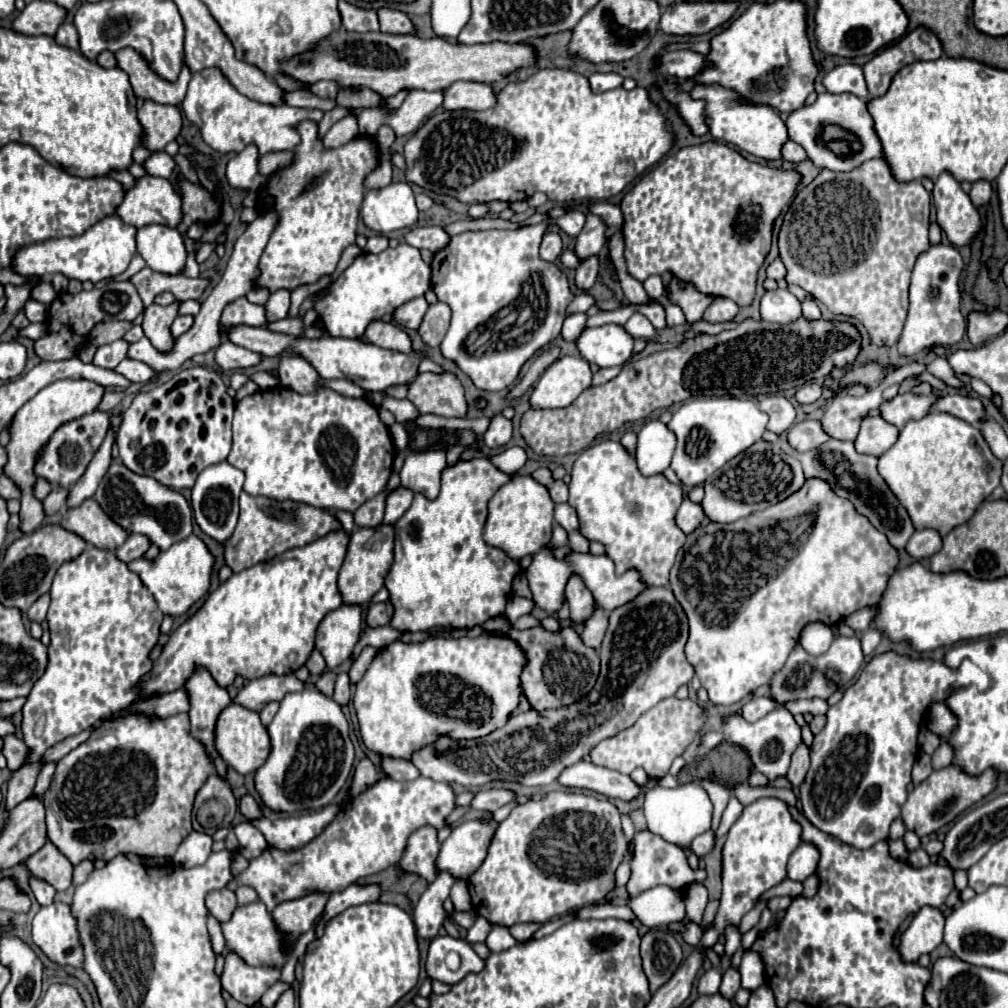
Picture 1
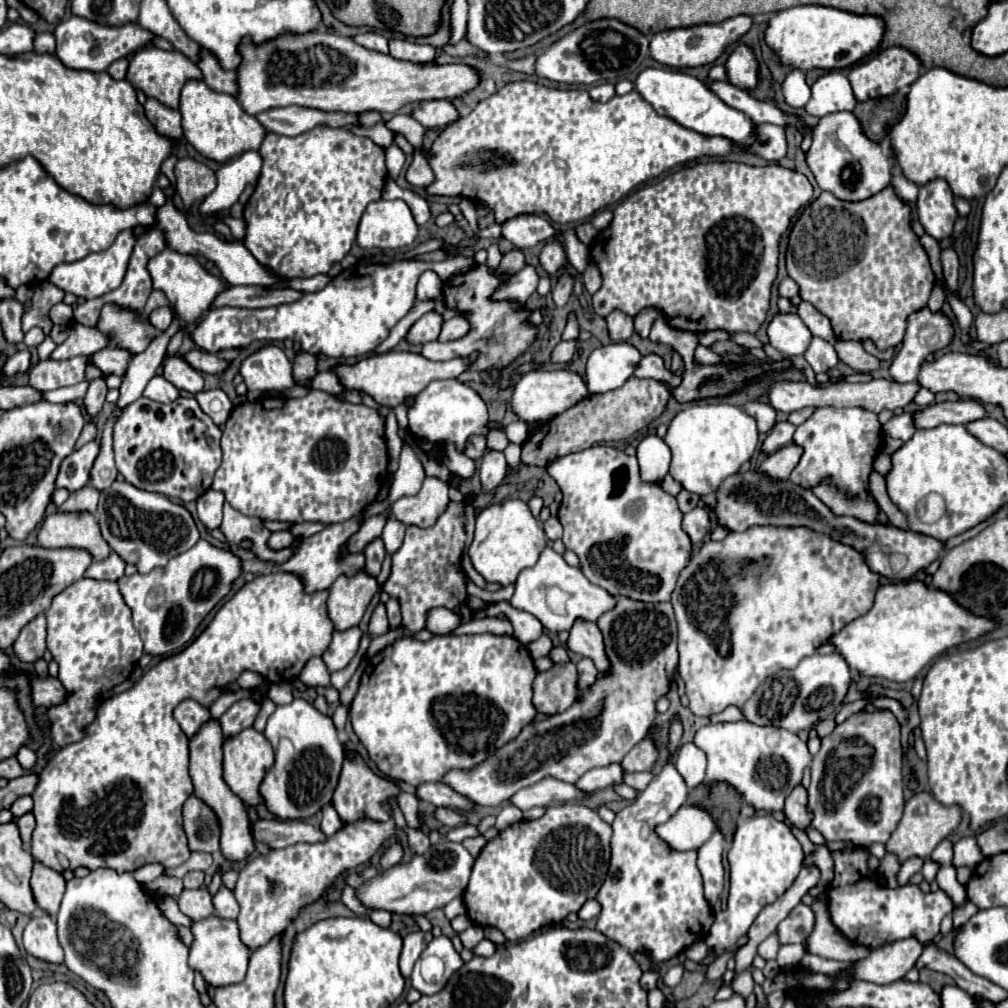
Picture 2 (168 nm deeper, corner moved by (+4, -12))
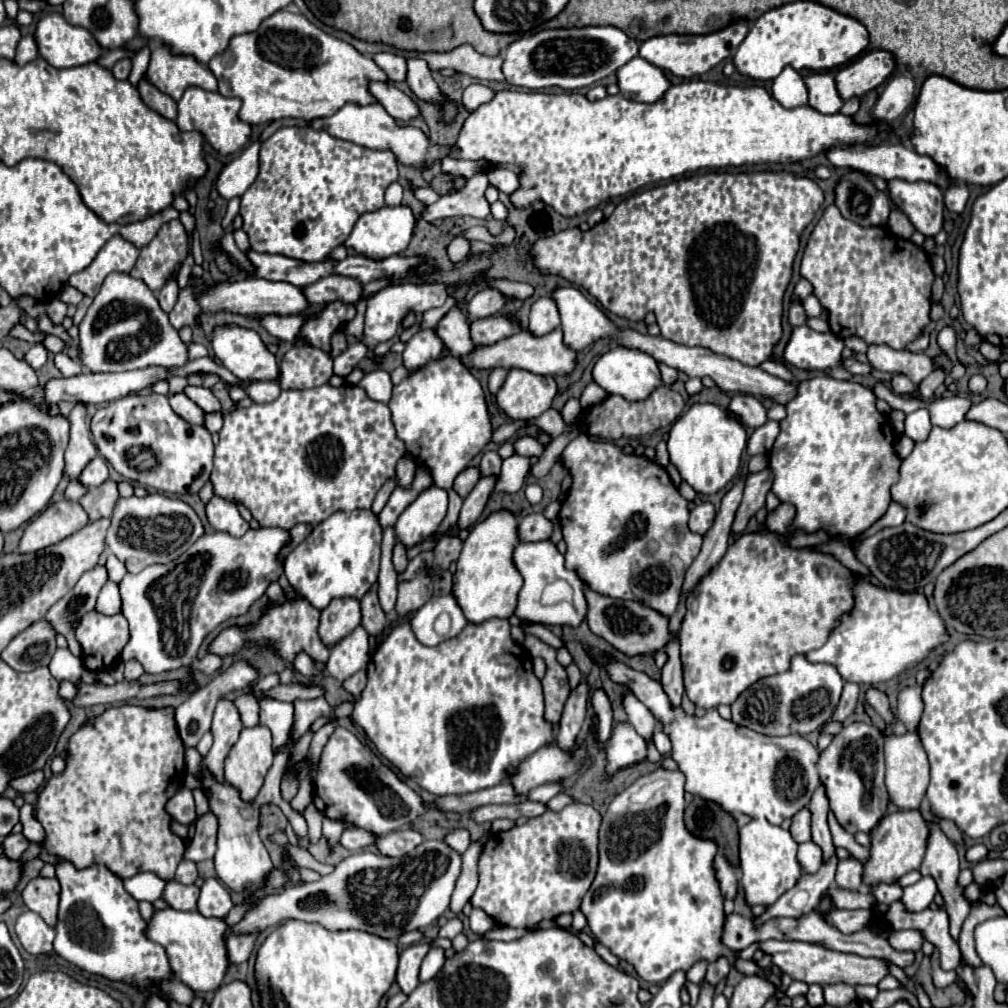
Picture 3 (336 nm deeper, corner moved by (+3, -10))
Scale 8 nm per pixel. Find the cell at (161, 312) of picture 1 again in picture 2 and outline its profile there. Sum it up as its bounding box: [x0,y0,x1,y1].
[164,356,204,394]

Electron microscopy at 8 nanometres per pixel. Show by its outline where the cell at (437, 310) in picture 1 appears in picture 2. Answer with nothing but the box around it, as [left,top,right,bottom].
[440,318,470,342]

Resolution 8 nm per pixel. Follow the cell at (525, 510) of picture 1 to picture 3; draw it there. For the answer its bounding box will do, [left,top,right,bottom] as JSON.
[453,510,521,622]

